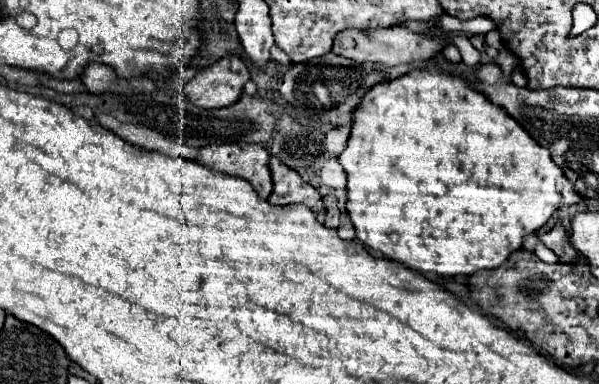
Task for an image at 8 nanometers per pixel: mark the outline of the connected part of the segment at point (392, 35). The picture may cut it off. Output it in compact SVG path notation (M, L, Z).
M394 26L394 28L376 28L376 30L356 30L356 28L348 28L336 34L334 44L332 44L332 52L344 58L350 58L358 64L362 62L380 62L386 66L398 66L404 62L412 62L412 60L428 60L432 58L436 52L440 50L440 42L436 38L430 38L426 34L414 34L402 26Z

